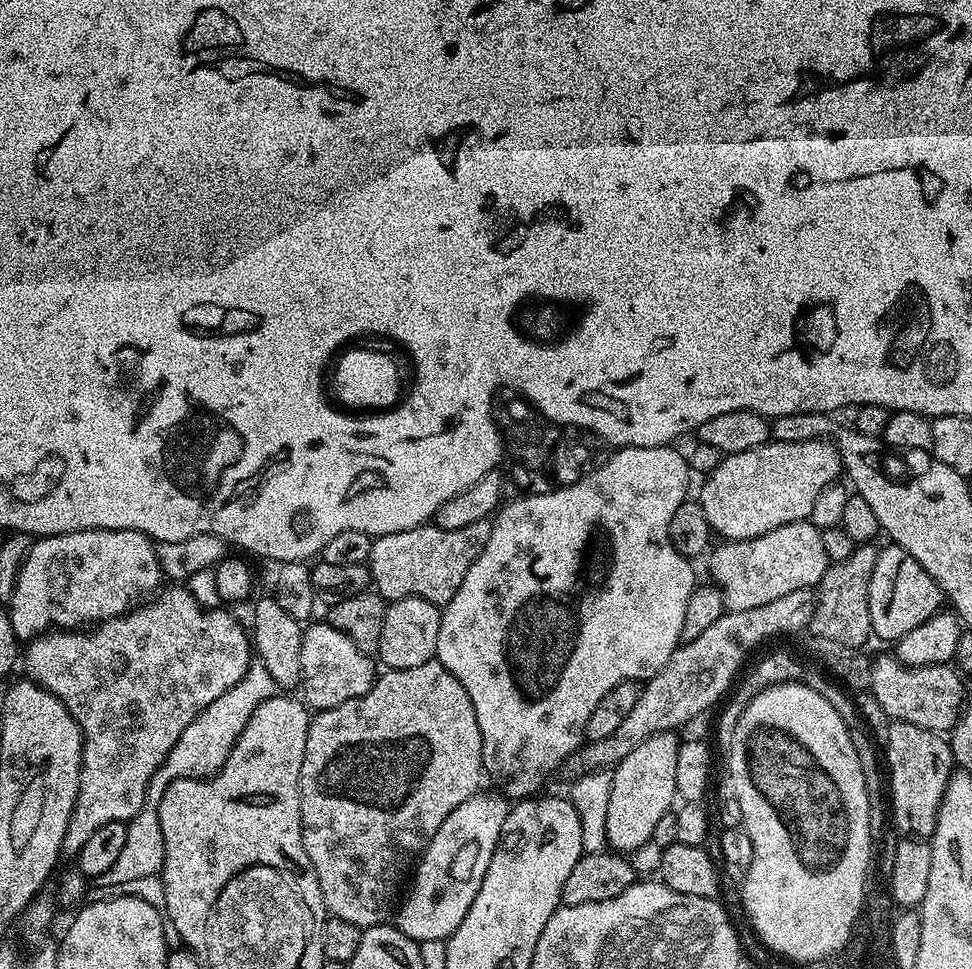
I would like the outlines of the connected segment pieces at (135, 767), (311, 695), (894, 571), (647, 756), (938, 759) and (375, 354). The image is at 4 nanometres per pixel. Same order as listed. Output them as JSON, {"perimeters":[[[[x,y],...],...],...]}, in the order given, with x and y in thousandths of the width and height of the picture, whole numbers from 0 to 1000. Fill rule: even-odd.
{"perimeters":[[[[170,606],[164,612],[165,619],[160,619],[162,617],[153,618],[127,636],[114,636],[111,640],[103,641],[94,650],[46,652],[45,655],[28,662],[26,669],[29,670],[26,673],[24,670],[23,685],[29,688],[28,701],[43,707],[47,713],[60,719],[68,729],[68,733],[72,733],[72,737],[80,745],[82,754],[86,756],[86,773],[84,774],[84,791],[82,792],[82,818],[74,837],[72,852],[68,857],[68,865],[64,869],[64,880],[67,884],[77,885],[81,883],[84,873],[88,873],[88,865],[93,865],[93,861],[97,861],[97,857],[109,852],[109,848],[121,848],[122,846],[131,848],[139,844],[142,836],[146,836],[148,831],[150,815],[158,795],[163,795],[163,791],[167,791],[171,778],[179,770],[179,766],[183,766],[183,757],[187,757],[187,753],[191,753],[191,749],[195,749],[195,745],[200,745],[202,738],[212,729],[216,729],[216,724],[220,724],[220,720],[233,716],[233,712],[237,712],[237,708],[244,706],[253,696],[255,686],[260,684],[261,666],[252,645],[250,648],[237,633],[229,632],[229,630],[235,631],[229,626],[210,626],[202,620],[200,613],[193,611],[192,606],[173,606],[177,607],[171,608],[172,606]]],[[[323,643],[313,648],[311,658],[311,696],[307,710],[313,713],[311,721],[314,728],[321,733],[332,733],[352,729],[352,724],[360,724],[360,720],[374,718],[389,697],[384,678],[368,671],[368,667],[364,667],[364,663],[360,663],[360,658],[356,658],[356,654],[349,652],[342,644]]],[[[915,560],[914,566],[903,569],[903,580],[899,580],[899,592],[895,592],[895,642],[900,659],[921,663],[936,654],[940,646],[949,646],[953,638],[968,631],[967,606],[949,588],[949,584],[932,568]],[[968,619],[968,623],[967,623]]],[[[676,755],[674,760],[665,762],[640,786],[629,794],[630,810],[628,811],[628,832],[623,832],[623,861],[626,862],[624,874],[639,881],[650,881],[653,875],[658,875],[664,870],[670,868],[673,861],[673,852],[677,852],[681,840],[692,837],[693,829],[697,825],[695,808],[693,807],[693,791],[698,788],[698,774],[701,765],[695,764],[697,756]]],[[[927,743],[915,746],[914,762],[909,769],[912,775],[912,801],[916,803],[914,810],[914,828],[919,851],[922,851],[931,862],[942,865],[955,865],[964,850],[965,832],[968,831],[969,819],[983,792],[978,767],[970,760],[951,750],[940,749],[939,746],[930,746]]],[[[387,338],[354,347],[329,376],[329,413],[333,413],[337,425],[354,429],[354,433],[407,429],[407,421],[420,421],[420,409],[428,409],[428,400],[432,400],[432,372],[428,372],[428,363],[416,355],[397,354]]]]}

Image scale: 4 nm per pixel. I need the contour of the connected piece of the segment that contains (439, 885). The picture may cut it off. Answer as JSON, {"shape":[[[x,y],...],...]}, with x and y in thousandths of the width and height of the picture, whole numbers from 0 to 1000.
{"shape":[[[495,815],[489,821],[479,824],[475,832],[467,832],[467,836],[459,840],[459,848],[451,852],[447,865],[432,880],[422,904],[424,917],[420,926],[418,921],[405,945],[406,957],[414,964],[429,972],[460,971],[467,960],[471,960],[475,947],[479,947],[496,914],[496,906],[500,906],[504,885],[510,870],[514,868],[516,852],[525,833],[524,827],[513,816],[510,817]]]}

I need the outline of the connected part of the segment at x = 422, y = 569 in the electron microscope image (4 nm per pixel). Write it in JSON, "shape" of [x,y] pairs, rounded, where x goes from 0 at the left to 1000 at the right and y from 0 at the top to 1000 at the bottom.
{"shape":[[[505,536],[488,539],[471,547],[455,547],[447,539],[441,539],[409,551],[388,553],[383,557],[378,579],[383,607],[399,621],[425,615],[450,625],[462,623],[467,613],[471,613],[475,596],[479,596],[479,588],[484,588],[492,572],[500,568],[505,546]]]}

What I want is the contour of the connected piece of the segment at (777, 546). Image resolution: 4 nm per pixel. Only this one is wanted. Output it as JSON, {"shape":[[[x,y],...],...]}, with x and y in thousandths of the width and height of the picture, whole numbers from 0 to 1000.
{"shape":[[[822,537],[800,543],[800,547],[792,547],[780,555],[738,560],[730,570],[730,599],[740,607],[746,628],[750,632],[776,630],[776,625],[788,625],[788,621],[796,621],[796,617],[805,617],[813,609],[838,608],[854,581],[850,568],[846,568],[844,550],[845,546],[831,537]]]}

